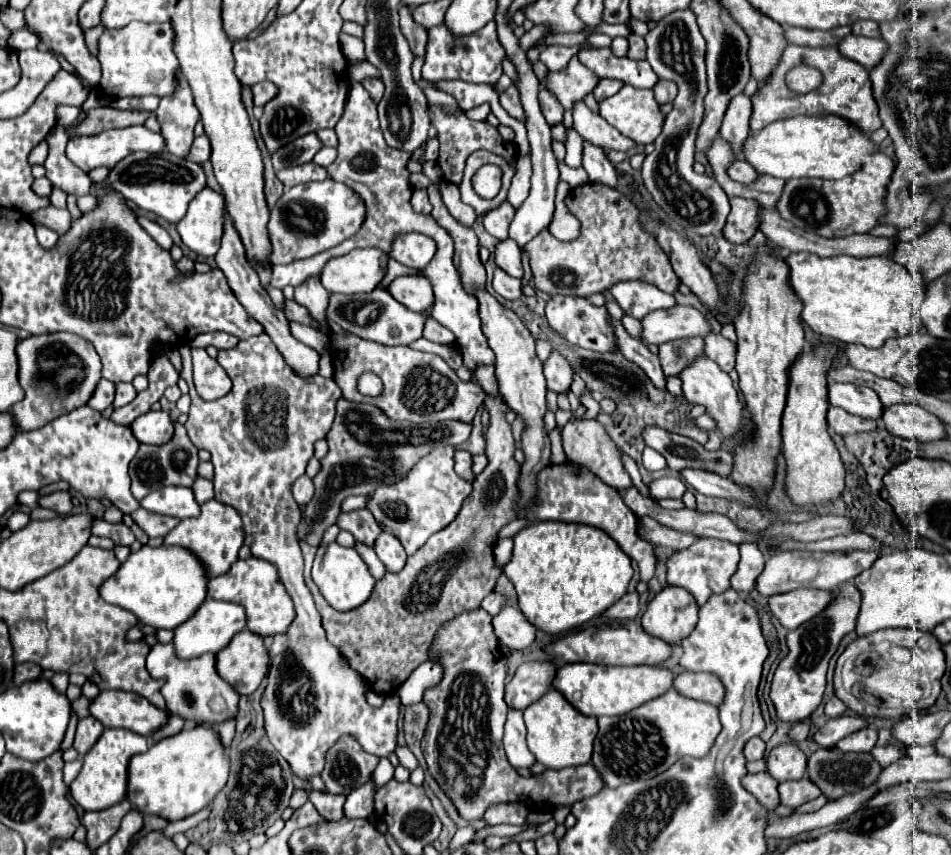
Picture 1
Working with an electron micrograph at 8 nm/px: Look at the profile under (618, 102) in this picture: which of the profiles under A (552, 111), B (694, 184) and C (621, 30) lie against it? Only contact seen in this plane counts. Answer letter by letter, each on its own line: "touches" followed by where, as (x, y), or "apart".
A: apart
B: touches (660, 130)
C: apart

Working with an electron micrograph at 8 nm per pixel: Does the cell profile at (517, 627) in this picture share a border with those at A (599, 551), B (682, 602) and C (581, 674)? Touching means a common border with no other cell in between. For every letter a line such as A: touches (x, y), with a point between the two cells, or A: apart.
A: touches (526, 618)
B: apart
C: apart

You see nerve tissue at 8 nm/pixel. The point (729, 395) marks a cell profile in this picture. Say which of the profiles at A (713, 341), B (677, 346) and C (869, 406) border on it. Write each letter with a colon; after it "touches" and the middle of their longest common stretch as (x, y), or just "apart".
A: touches (716, 363)
B: touches (690, 363)
C: apart

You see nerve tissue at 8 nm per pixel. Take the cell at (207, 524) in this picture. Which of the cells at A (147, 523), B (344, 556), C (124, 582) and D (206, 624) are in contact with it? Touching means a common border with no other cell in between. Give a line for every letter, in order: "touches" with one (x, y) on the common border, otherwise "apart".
A: touches (171, 529)
B: apart
C: touches (192, 553)
D: apart

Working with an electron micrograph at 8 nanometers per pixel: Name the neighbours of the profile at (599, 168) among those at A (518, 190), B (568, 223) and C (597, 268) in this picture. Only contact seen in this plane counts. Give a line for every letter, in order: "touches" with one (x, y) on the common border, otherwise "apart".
A: apart
B: apart
C: touches (602, 184)

